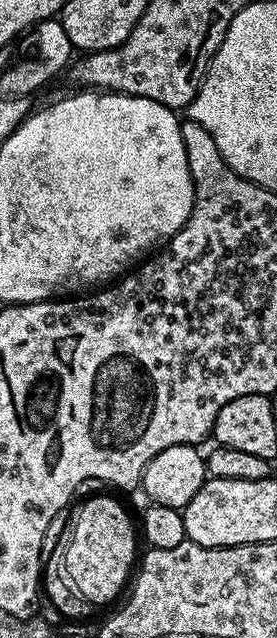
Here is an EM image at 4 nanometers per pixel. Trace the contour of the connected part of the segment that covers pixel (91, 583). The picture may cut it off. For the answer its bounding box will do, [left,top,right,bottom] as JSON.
[62,497,138,607]

